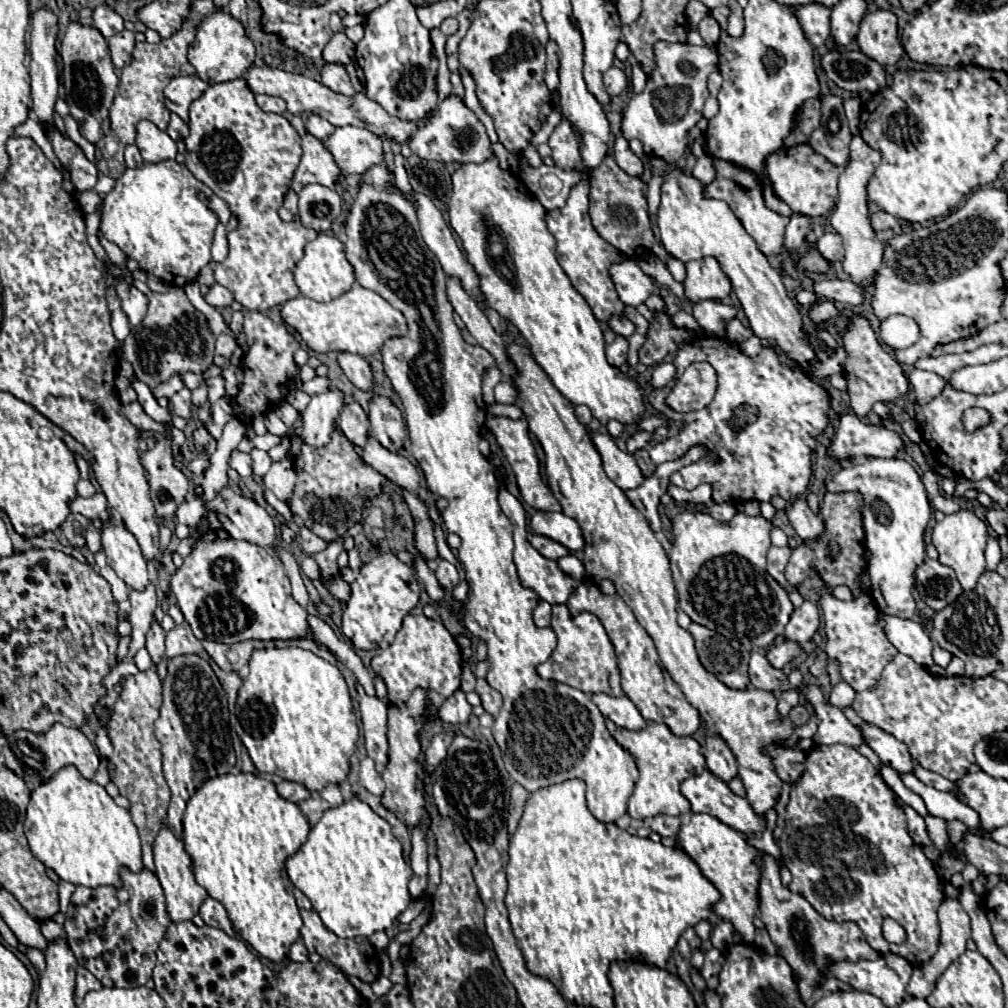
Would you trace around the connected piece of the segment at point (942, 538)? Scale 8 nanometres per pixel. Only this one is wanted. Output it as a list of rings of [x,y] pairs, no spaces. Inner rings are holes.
[[[960,510],[956,514],[950,514],[942,522],[936,522],[934,526],[932,544],[940,554],[938,562],[942,562],[944,566],[950,566],[956,572],[964,590],[972,590],[976,586],[978,576],[986,570],[986,562],[984,562],[986,540],[988,540],[986,524],[980,518],[976,518],[970,510]]]

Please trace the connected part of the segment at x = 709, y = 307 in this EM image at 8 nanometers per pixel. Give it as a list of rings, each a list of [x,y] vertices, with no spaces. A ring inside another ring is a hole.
[[[706,300],[700,304],[694,304],[694,318],[698,324],[710,332],[712,336],[726,338],[726,324],[738,316],[738,308],[732,304],[722,304],[716,300]]]

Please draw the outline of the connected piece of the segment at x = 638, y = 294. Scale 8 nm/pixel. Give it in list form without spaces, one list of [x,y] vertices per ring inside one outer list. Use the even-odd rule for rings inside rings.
[[[632,258],[622,262],[622,264],[610,266],[610,276],[614,280],[614,286],[616,286],[616,292],[618,292],[620,300],[626,306],[638,308],[654,292],[654,280],[650,276],[646,276],[638,268],[636,260],[632,260]]]

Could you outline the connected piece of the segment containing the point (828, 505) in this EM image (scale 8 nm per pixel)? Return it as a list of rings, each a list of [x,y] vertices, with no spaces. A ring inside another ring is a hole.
[[[840,492],[826,494],[820,504],[820,514],[826,524],[826,534],[818,542],[804,542],[800,548],[794,548],[790,562],[786,566],[786,582],[796,588],[808,576],[817,575],[824,584],[838,586],[846,584],[852,588],[854,596],[860,596],[860,588],[856,584],[858,574],[866,568],[864,560],[864,530],[862,530],[862,498],[856,492]]]

